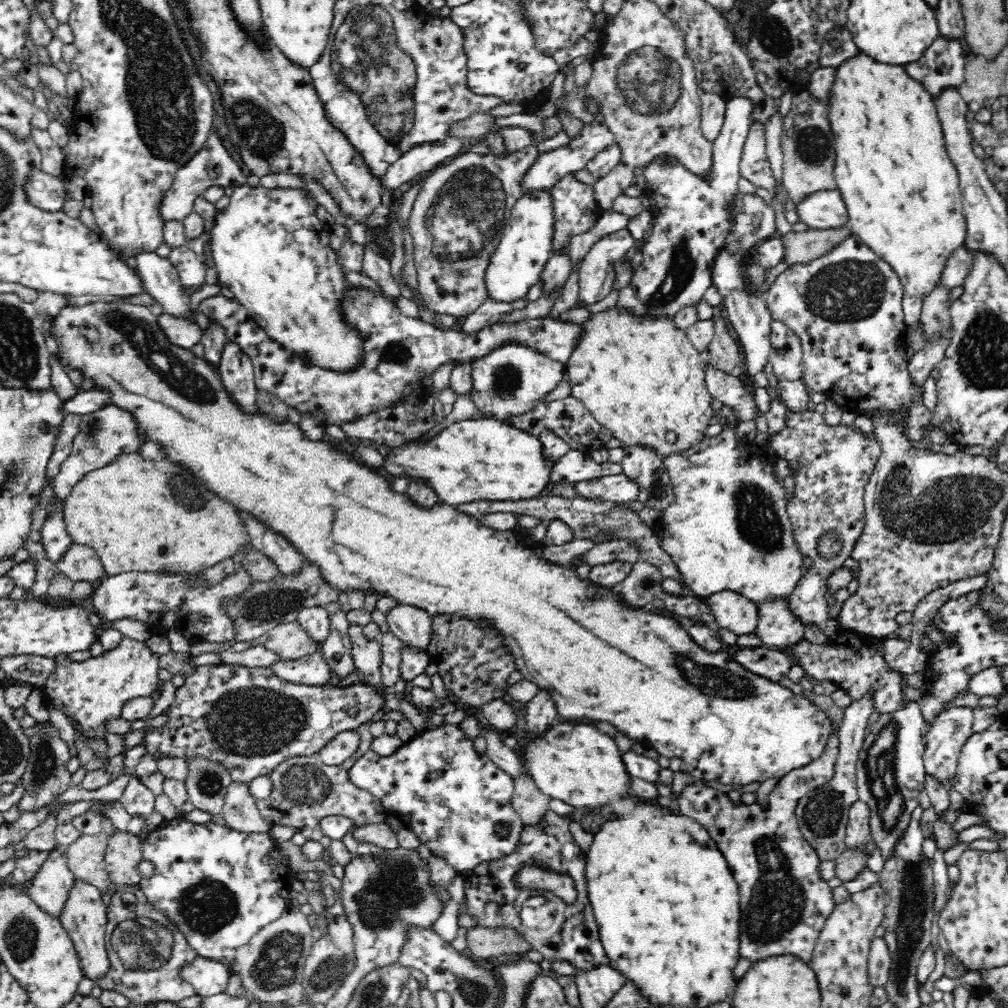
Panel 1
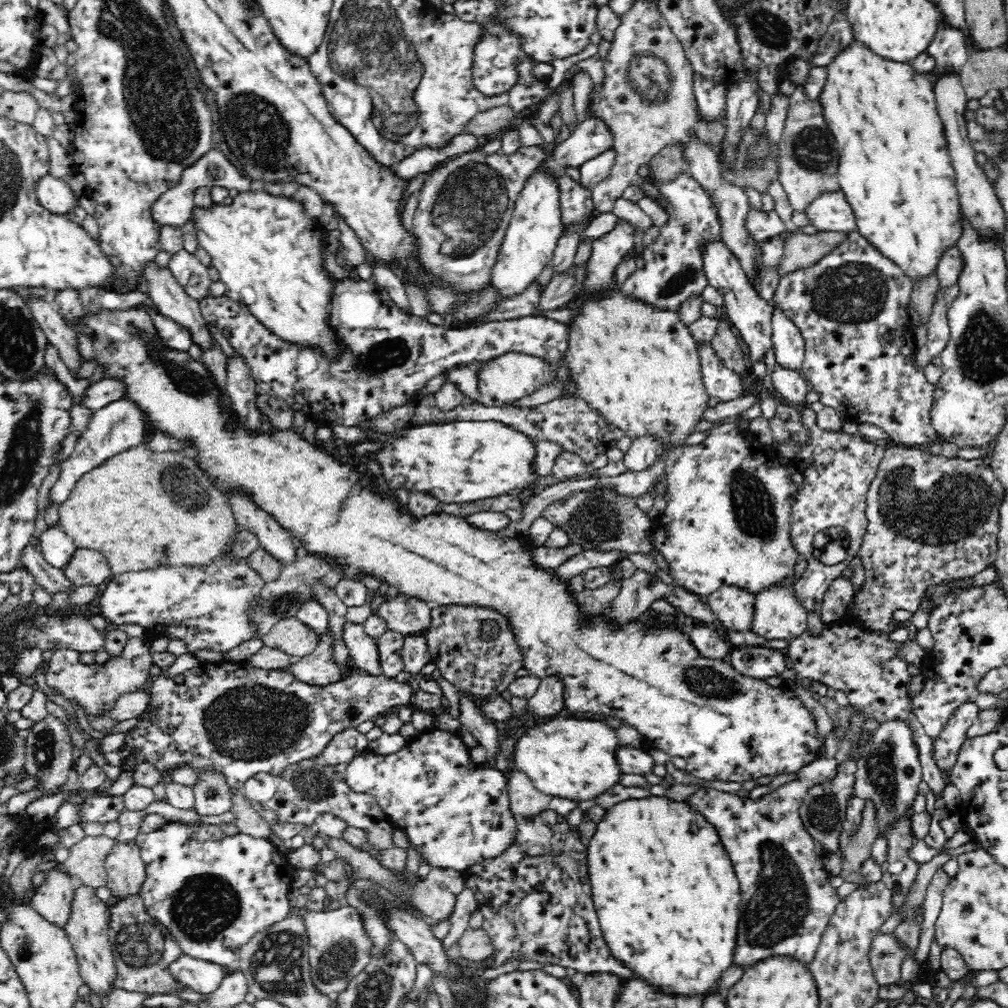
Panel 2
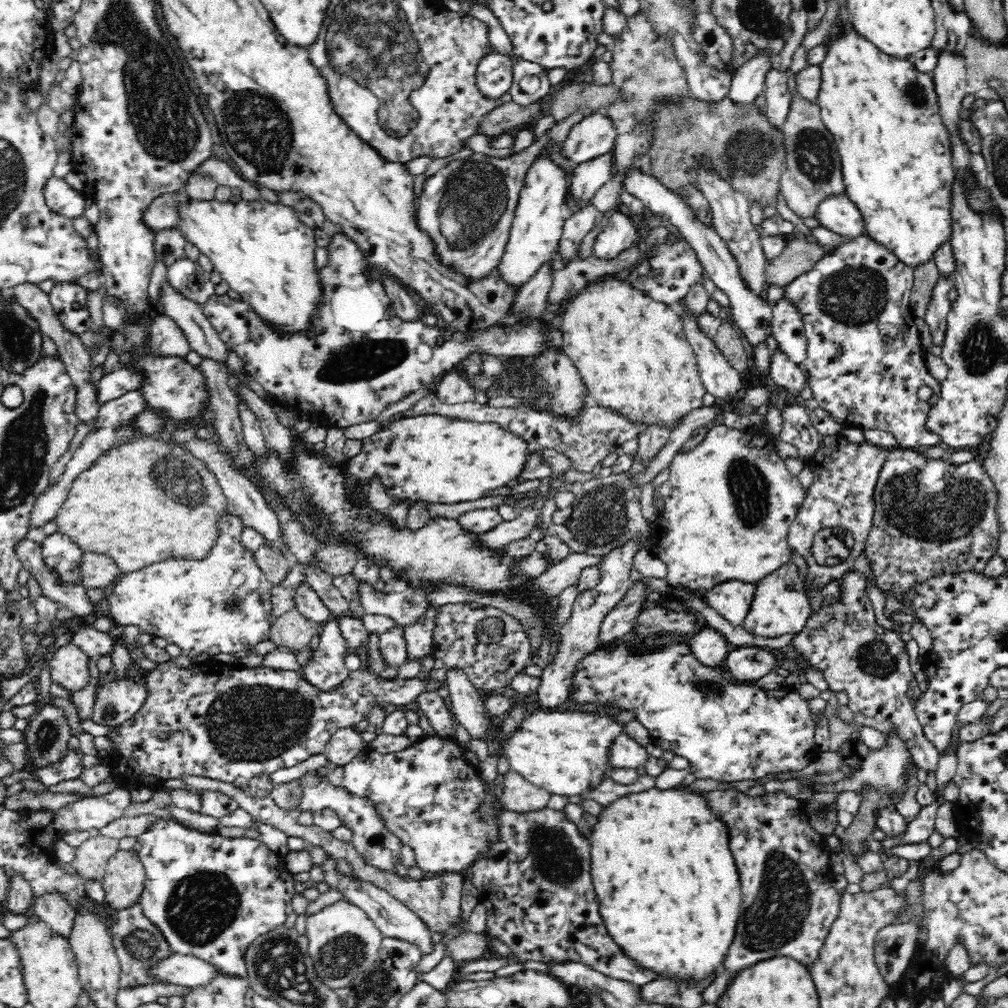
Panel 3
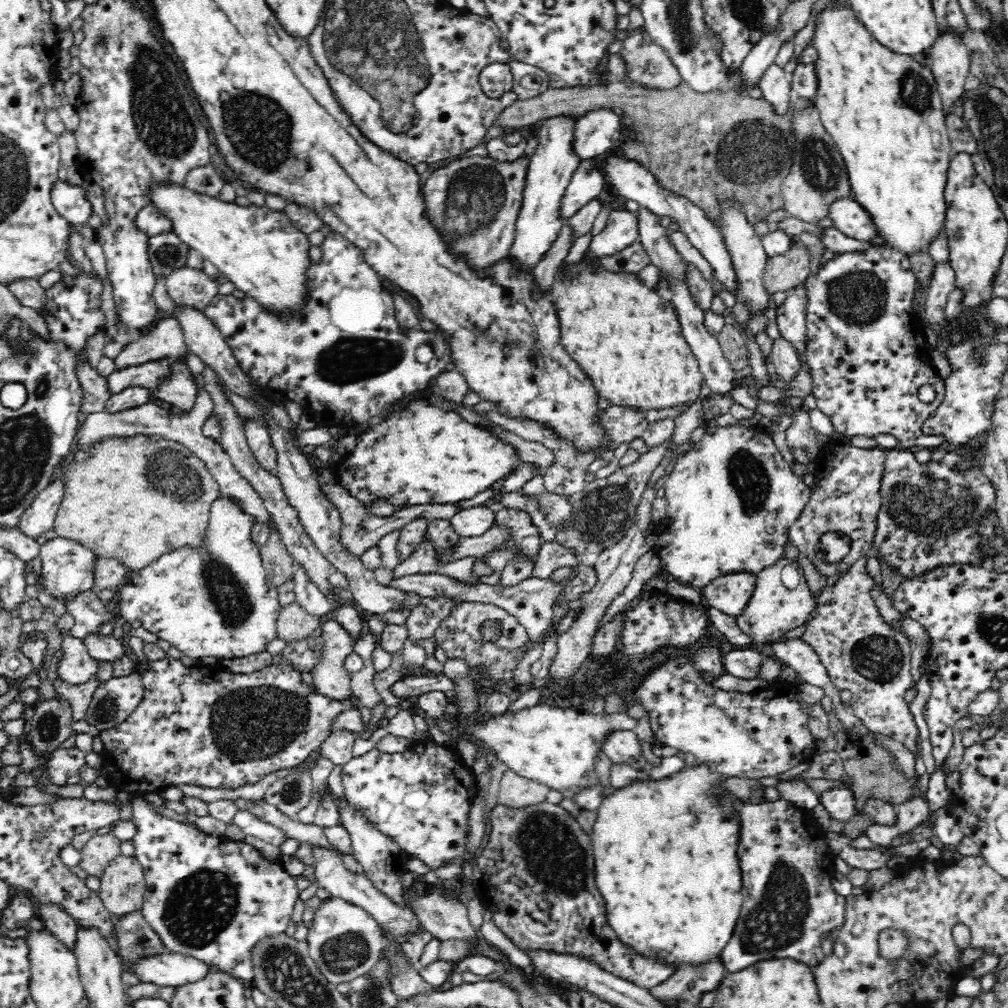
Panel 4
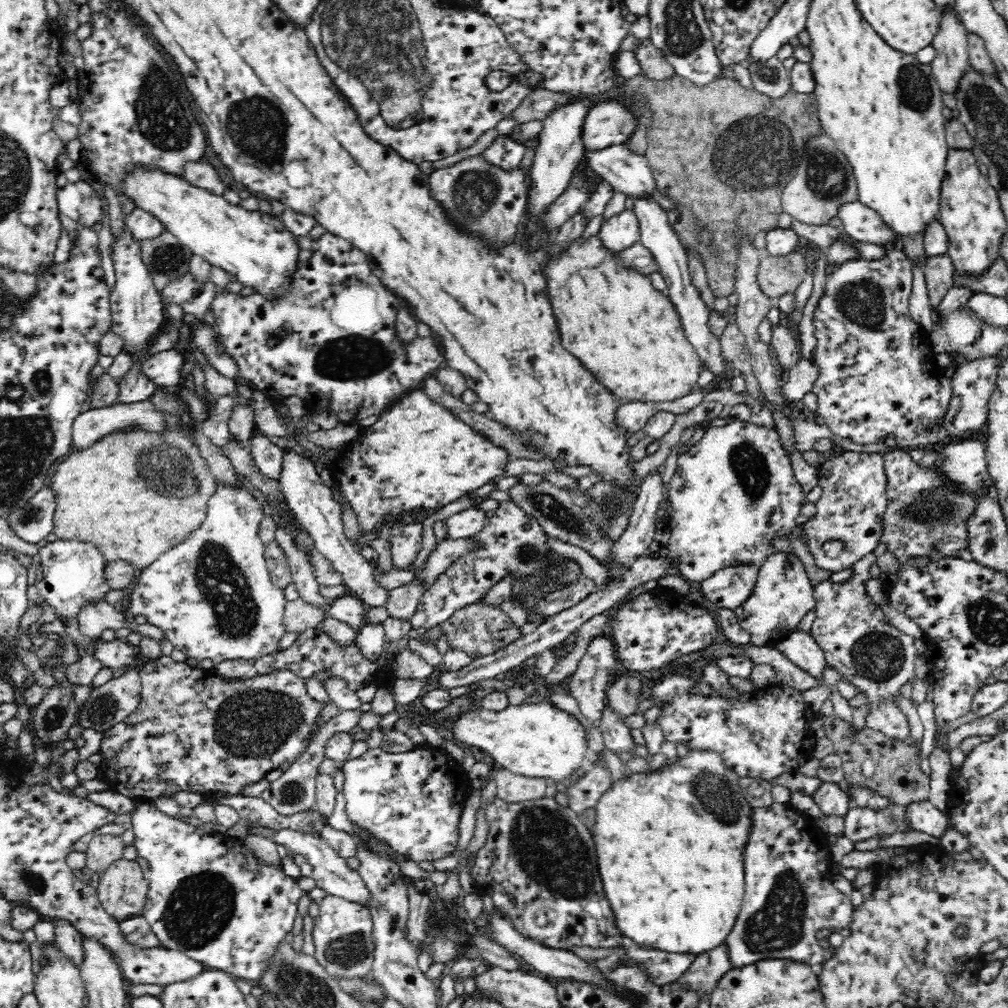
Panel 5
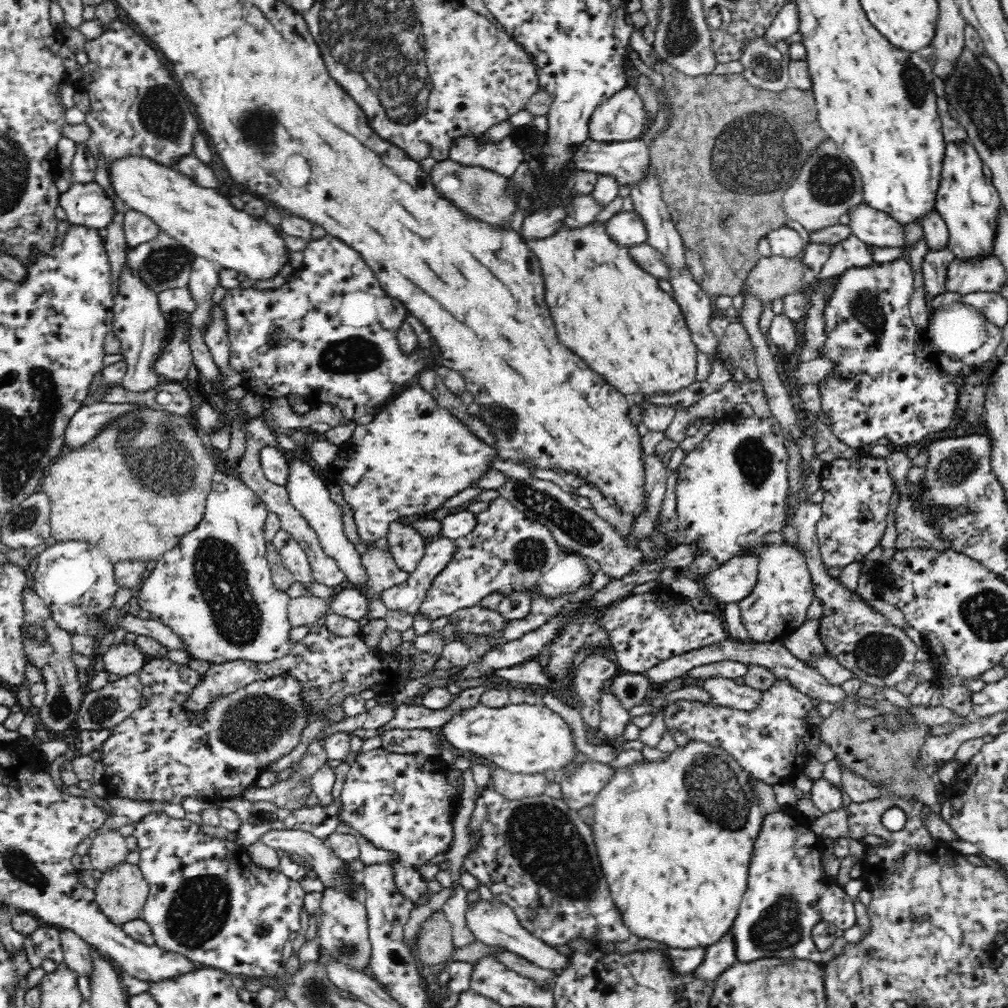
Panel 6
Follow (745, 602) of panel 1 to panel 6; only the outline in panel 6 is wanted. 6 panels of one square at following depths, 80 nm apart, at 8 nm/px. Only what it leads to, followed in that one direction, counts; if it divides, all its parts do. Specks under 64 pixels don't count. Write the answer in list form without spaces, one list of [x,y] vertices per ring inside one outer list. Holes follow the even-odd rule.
[[[756,554],[733,556],[701,578],[702,585],[721,604],[738,603],[756,586],[758,563]]]

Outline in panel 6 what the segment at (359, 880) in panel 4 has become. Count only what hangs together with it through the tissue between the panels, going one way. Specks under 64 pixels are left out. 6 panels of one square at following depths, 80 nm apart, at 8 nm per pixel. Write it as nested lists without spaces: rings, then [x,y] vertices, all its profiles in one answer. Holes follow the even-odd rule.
[[[267,830],[260,835],[260,842],[268,848],[298,854],[316,872],[326,887],[342,891],[349,896],[349,882],[343,876],[337,876],[339,868],[346,863],[324,843],[324,839],[303,830]]]

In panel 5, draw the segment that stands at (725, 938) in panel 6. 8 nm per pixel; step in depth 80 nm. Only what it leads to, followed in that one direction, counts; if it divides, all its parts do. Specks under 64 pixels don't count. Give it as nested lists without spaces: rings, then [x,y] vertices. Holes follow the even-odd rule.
[[[724,941],[710,950],[701,952],[689,967],[690,970],[680,975],[678,981],[684,983],[684,986],[690,986],[709,995],[720,977],[734,968],[728,943]]]

